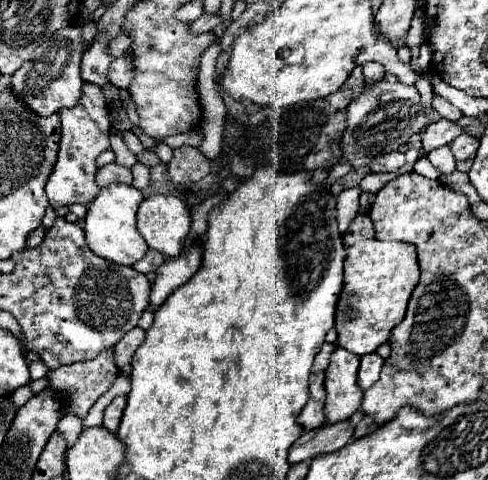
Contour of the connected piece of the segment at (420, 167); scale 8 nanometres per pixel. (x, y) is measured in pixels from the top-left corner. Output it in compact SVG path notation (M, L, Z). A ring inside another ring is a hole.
M420 154L420 158L414 164L414 172L418 172L420 176L426 176L426 178L432 178L432 180L440 178L440 172L436 172L436 168L430 164L426 154Z

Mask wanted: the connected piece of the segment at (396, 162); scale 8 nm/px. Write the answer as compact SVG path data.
M388 152L388 154L374 156L374 160L370 160L370 164L368 164L368 168L372 172L398 172L402 166L404 166L402 152Z

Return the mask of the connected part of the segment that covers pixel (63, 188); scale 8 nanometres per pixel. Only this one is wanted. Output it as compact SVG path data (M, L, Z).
M84 84L82 96L78 104L70 110L60 112L62 120L62 140L58 150L58 160L54 164L52 174L46 180L46 196L52 208L58 206L70 206L70 204L90 204L96 194L100 192L98 184L94 182L96 176L96 158L106 148L110 148L110 108L102 96L100 86L96 84Z

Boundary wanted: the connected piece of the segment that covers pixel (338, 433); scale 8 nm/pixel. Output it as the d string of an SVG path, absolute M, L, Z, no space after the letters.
M348 420L340 424L330 424L316 430L308 430L290 446L288 462L298 464L298 462L312 460L314 456L322 452L340 450L352 440L352 436L354 436L354 428L350 426Z

